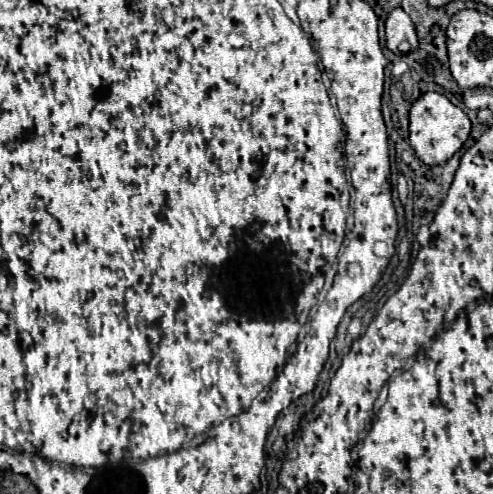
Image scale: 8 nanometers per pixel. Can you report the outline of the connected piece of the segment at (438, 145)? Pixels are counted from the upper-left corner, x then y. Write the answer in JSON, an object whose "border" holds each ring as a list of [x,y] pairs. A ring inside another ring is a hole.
{"border":[[[424,93],[420,99],[416,99],[410,107],[408,119],[410,119],[410,145],[416,151],[416,157],[426,165],[446,163],[470,135],[468,115],[456,105],[452,105],[442,93]]]}

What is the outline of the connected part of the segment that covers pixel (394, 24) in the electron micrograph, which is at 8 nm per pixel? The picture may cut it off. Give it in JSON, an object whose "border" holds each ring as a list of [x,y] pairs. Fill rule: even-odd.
{"border":[[[396,7],[396,9],[388,15],[388,19],[386,19],[386,47],[388,47],[392,53],[400,55],[398,45],[400,45],[402,41],[408,41],[412,49],[418,47],[418,37],[416,37],[416,29],[414,29],[412,19],[404,13],[402,7]]]}

